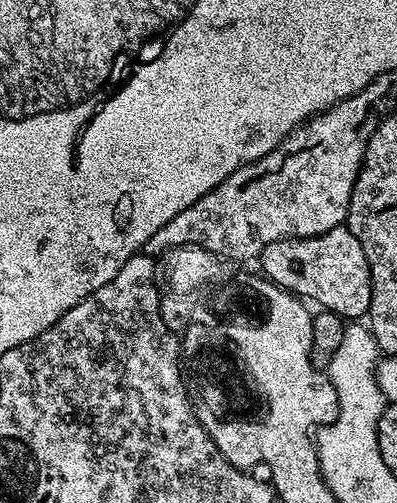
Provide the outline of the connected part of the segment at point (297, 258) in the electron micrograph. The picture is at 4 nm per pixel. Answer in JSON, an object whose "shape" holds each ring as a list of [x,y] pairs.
{"shape":[[[347,226],[326,230],[321,236],[270,242],[260,251],[259,264],[264,271],[261,273],[279,288],[309,301],[317,300],[323,311],[341,318],[363,317],[372,301],[372,275],[366,254],[362,242],[354,238]]]}

